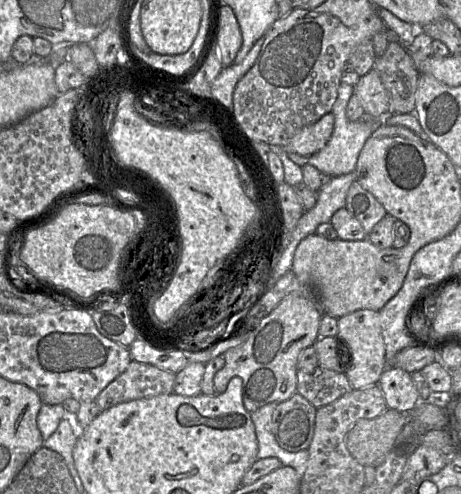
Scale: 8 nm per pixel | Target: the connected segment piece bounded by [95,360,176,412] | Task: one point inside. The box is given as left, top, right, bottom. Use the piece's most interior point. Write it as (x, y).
(140, 380)

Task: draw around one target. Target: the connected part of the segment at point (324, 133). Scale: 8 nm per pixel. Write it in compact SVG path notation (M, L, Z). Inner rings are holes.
M332 112L326 113L315 123L299 131L283 149L301 156L311 156L320 151L330 139L334 128Z

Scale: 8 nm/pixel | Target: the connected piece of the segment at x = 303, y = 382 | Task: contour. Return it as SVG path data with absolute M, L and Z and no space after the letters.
M319 366L312 373L297 371L297 393L315 408L328 405L352 390L345 373Z

